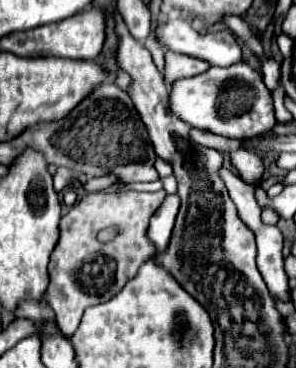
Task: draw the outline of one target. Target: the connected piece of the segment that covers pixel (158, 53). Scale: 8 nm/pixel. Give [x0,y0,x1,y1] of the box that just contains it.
[145,32,164,73]

